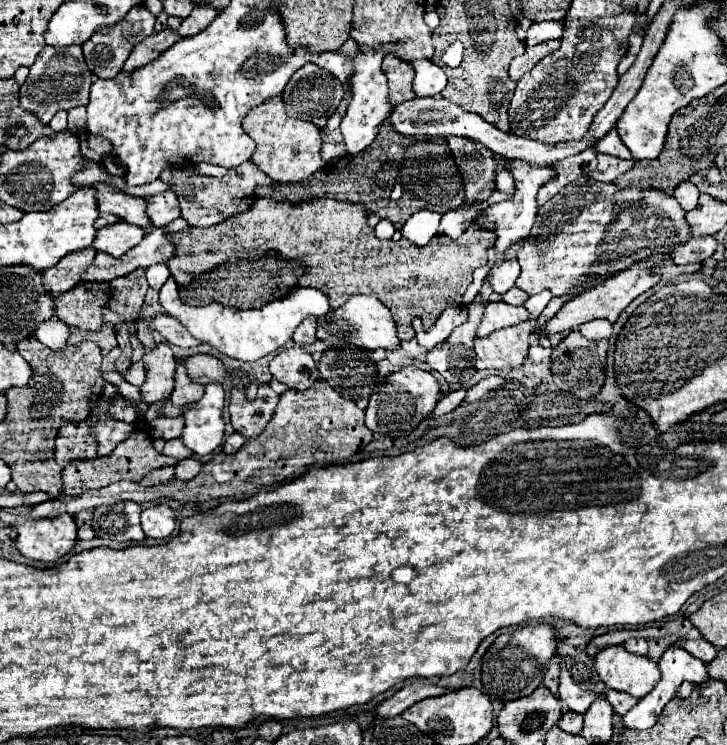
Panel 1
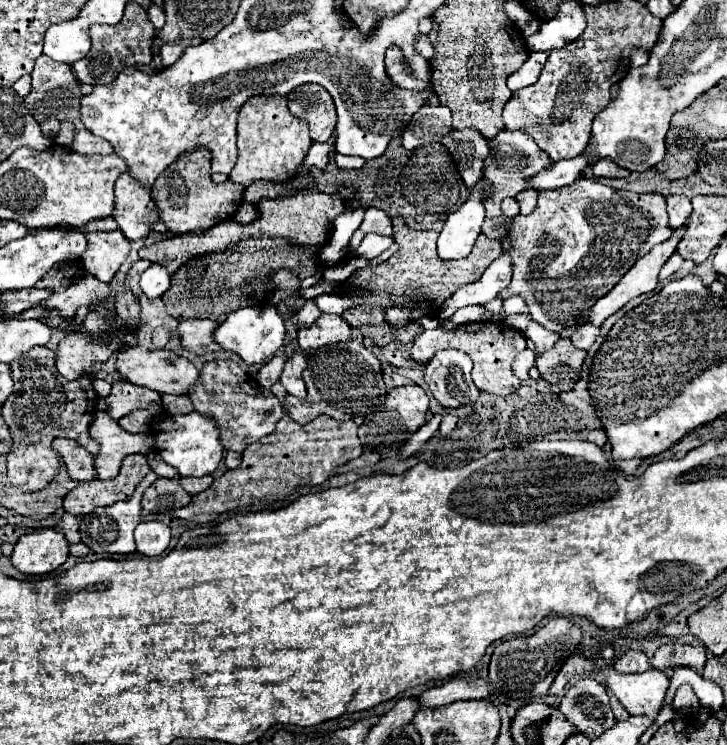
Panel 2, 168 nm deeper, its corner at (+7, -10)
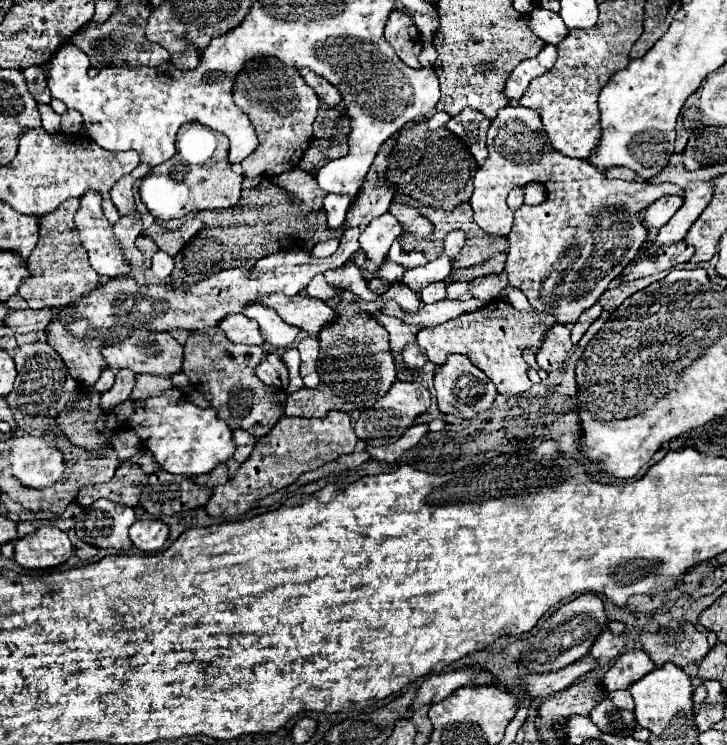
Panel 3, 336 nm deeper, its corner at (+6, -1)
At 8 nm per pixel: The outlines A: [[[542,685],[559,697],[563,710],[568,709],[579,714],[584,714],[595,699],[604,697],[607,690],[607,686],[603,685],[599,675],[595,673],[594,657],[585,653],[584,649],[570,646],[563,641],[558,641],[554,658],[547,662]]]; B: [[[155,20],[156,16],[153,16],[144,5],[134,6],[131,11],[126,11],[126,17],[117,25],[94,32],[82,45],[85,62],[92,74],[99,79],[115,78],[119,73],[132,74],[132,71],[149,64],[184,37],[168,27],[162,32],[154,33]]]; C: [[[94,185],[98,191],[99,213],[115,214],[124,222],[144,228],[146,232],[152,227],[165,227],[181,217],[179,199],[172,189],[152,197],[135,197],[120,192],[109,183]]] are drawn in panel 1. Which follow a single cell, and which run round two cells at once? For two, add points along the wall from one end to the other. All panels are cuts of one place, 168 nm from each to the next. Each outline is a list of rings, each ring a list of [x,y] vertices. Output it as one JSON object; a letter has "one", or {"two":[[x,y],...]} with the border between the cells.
{"A":{"two":[[554,657],[557,658],[559,666],[557,695]]},"B":{"two":[[153,33],[145,37],[130,52],[121,68],[122,72]]},"C":{"two":[[144,197],[146,202],[145,211],[152,226]]}}

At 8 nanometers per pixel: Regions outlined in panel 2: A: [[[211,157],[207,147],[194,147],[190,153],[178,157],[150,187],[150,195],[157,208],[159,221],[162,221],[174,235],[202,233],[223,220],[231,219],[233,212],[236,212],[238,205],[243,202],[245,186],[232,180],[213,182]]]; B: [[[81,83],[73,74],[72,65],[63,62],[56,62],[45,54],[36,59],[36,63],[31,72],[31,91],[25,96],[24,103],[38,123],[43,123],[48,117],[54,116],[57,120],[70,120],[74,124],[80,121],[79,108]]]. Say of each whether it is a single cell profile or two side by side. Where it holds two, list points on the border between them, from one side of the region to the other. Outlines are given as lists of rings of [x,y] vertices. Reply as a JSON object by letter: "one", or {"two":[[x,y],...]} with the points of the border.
{"A":"one","B":"one"}

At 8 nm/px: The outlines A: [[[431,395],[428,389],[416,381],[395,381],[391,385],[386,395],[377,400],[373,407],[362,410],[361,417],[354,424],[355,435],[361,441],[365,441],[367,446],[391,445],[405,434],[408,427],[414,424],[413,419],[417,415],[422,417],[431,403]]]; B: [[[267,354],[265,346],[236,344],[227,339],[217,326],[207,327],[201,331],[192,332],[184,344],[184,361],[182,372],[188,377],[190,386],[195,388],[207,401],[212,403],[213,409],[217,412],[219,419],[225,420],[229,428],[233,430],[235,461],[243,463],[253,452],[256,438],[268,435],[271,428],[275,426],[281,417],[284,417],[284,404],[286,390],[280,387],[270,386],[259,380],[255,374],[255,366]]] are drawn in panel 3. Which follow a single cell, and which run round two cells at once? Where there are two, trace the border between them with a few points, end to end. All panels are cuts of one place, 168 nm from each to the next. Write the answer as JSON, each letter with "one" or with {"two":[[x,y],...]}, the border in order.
{"A":"one","B":{"two":[[233,430],[241,428],[256,437]]}}

